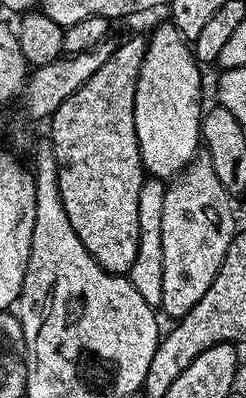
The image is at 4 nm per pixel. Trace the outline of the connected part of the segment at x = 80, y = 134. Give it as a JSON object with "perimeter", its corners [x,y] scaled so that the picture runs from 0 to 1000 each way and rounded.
{"perimeter":[[[585,88],[541,90],[528,101],[500,103],[496,111],[480,108],[463,118],[451,146],[435,146],[435,156],[419,156],[419,166],[402,166],[402,176],[386,176],[386,186],[370,186],[370,196],[354,196],[354,206],[337,216],[321,216],[321,226],[305,226],[305,236],[289,236],[289,246],[272,246],[272,256],[256,256],[256,266],[240,266],[240,276],[224,276],[195,304],[195,312],[203,312],[199,324],[191,324],[191,339],[199,354],[215,362],[224,382],[232,445],[240,447],[240,487],[256,497],[256,528],[272,528],[272,548],[289,555],[305,588],[321,588],[321,608],[337,608],[354,638],[370,638],[370,648],[386,648],[386,658],[423,683],[516,688],[549,658],[549,638],[565,638],[565,588],[573,585],[565,518],[581,510],[573,470],[585,467],[589,452],[598,455],[598,435],[589,420],[573,415],[565,357],[549,337],[549,286],[541,279],[549,276],[549,216],[565,206],[565,176],[581,166],[593,108],[598,101]]]}

